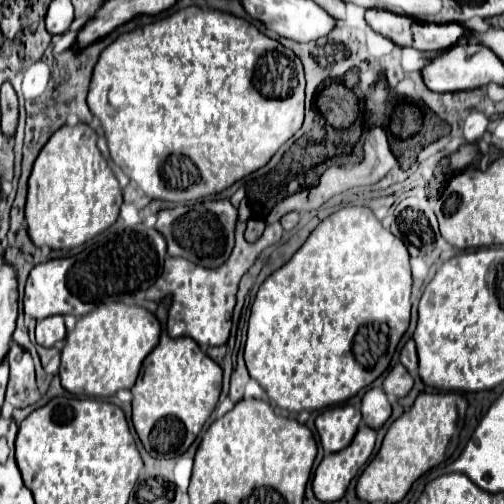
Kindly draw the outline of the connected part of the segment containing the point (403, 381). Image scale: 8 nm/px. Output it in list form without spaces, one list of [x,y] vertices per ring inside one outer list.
[[[395,364],[389,370],[389,374],[385,376],[385,382],[383,382],[383,390],[387,394],[397,396],[397,398],[407,396],[407,392],[411,390],[411,386],[413,386],[413,378],[407,372],[407,368],[403,368],[403,364]]]

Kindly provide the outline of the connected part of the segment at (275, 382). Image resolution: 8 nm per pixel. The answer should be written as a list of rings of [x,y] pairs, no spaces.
[[[345,206],[309,234],[291,260],[259,288],[251,306],[245,364],[267,396],[289,412],[321,410],[349,400],[379,378],[409,326],[411,266],[403,240],[391,234],[365,206]]]

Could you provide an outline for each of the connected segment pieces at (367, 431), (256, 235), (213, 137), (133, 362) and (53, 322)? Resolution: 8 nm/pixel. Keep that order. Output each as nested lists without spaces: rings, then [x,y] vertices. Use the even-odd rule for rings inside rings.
[[[361,424],[353,442],[345,450],[327,454],[319,462],[313,478],[313,492],[321,502],[335,502],[345,494],[353,476],[367,464],[375,448],[375,438],[375,430]]]
[[[250,218],[246,223],[245,230],[245,239],[248,242],[255,242],[260,238],[264,229],[266,227],[266,223],[262,219]]]
[[[189,6],[183,10],[177,10],[171,16],[165,16],[161,20],[155,20],[151,24],[145,24],[133,32],[121,34],[115,42],[111,42],[99,56],[91,84],[87,94],[87,104],[93,116],[99,118],[105,138],[109,144],[111,160],[149,196],[157,200],[169,200],[169,202],[187,202],[201,196],[209,196],[213,192],[221,192],[233,182],[241,180],[243,176],[259,170],[265,166],[271,156],[279,150],[281,144],[285,144],[303,124],[303,100],[305,100],[305,78],[303,78],[303,66],[301,62],[289,54],[277,40],[261,34],[251,22],[237,18],[233,14],[221,12],[221,10],[203,10],[199,6]],[[283,82],[283,94],[275,94],[275,86]]]
[[[124,298],[121,302],[105,302],[103,308],[95,308],[95,312],[77,320],[75,328],[67,332],[65,346],[61,350],[61,386],[77,396],[91,396],[91,398],[109,398],[121,388],[131,388],[139,374],[141,362],[145,356],[157,346],[161,334],[161,326],[157,318],[139,306],[125,306]]]
[[[49,316],[37,322],[37,344],[39,346],[53,346],[55,342],[65,338],[65,324],[63,324],[63,316]]]

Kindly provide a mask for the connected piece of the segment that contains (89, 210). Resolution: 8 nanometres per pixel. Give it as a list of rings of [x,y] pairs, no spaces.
[[[87,124],[63,126],[39,152],[29,176],[25,204],[31,240],[49,248],[75,248],[107,230],[119,216],[121,188],[97,148],[97,134]]]

